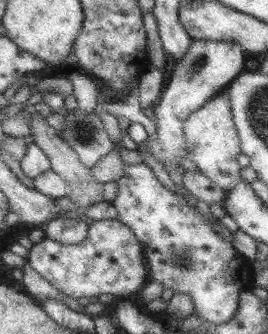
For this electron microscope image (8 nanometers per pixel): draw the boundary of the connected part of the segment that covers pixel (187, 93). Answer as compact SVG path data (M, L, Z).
M195 40L187 47L183 56L173 64L167 86L163 88L159 102L153 106L155 138L147 137L136 146L140 154L146 150L164 169L169 165L179 167L181 158L186 158L185 137L182 131L184 120L213 95L224 90L241 71L246 57L236 42L220 40Z

